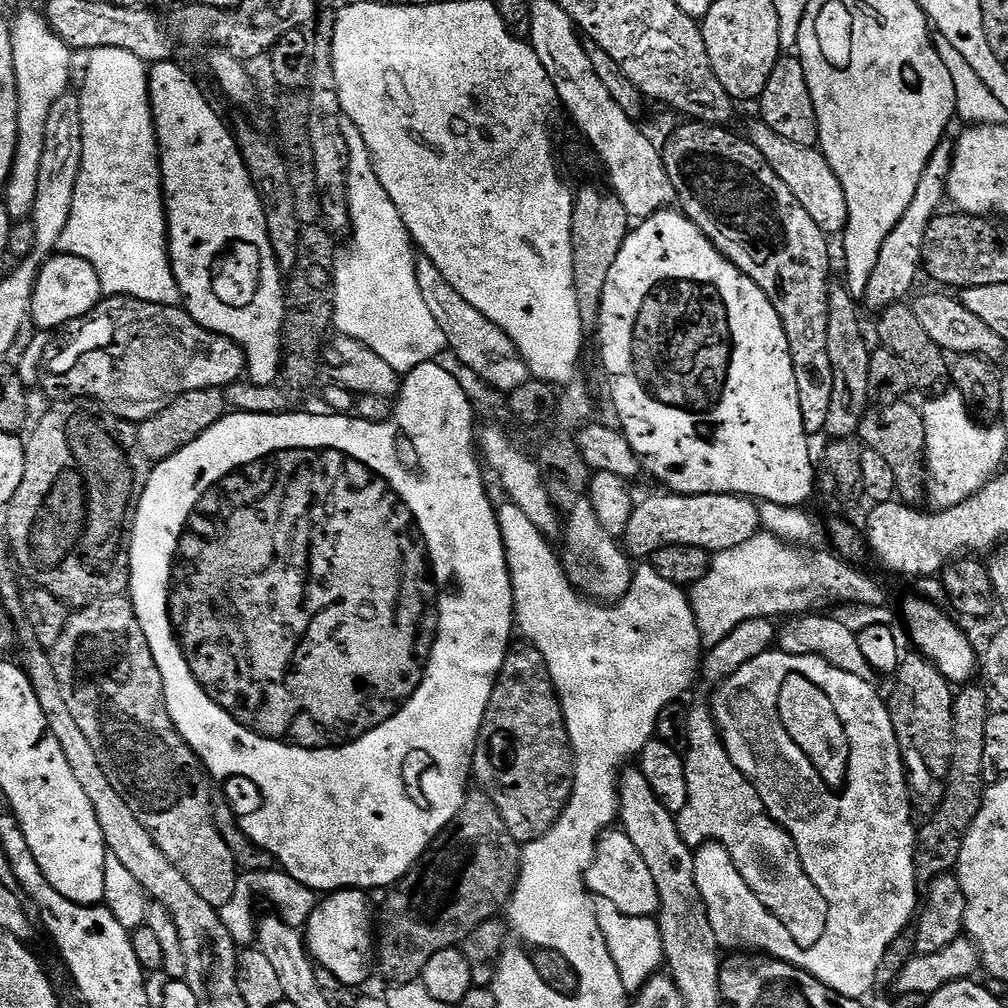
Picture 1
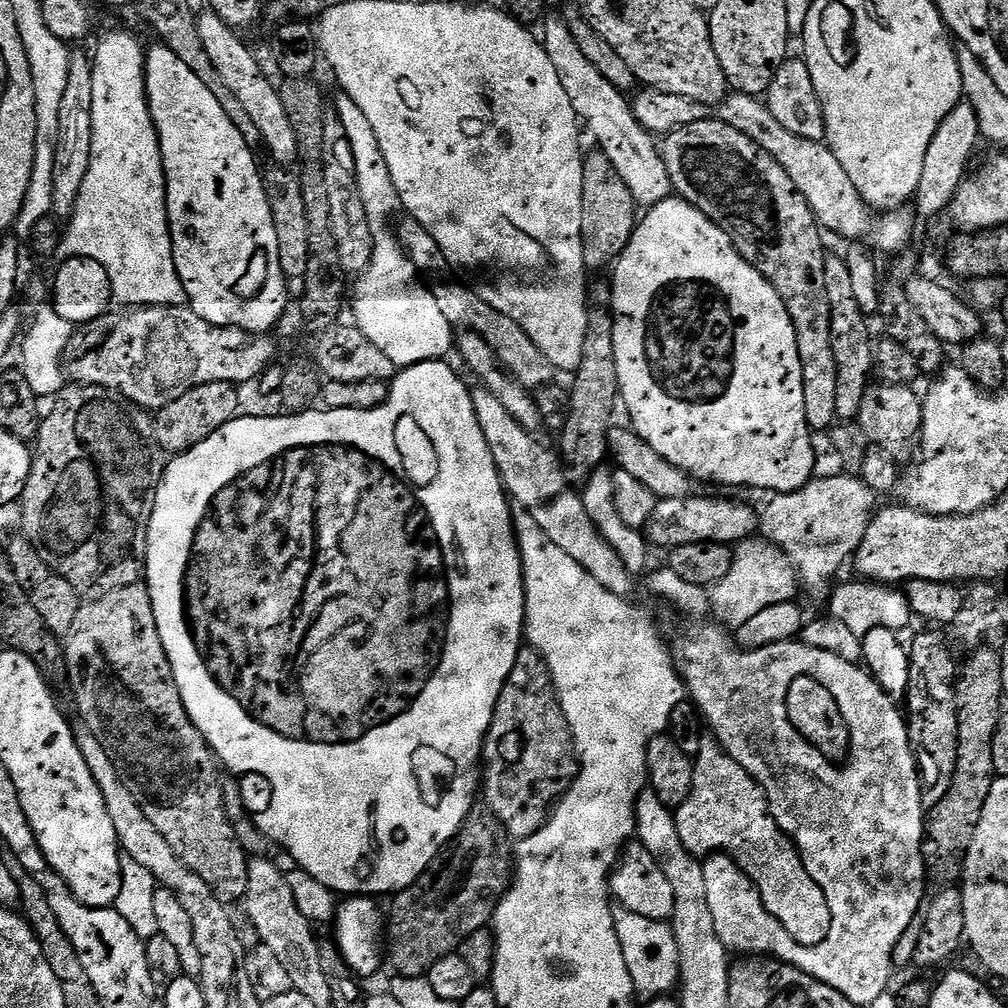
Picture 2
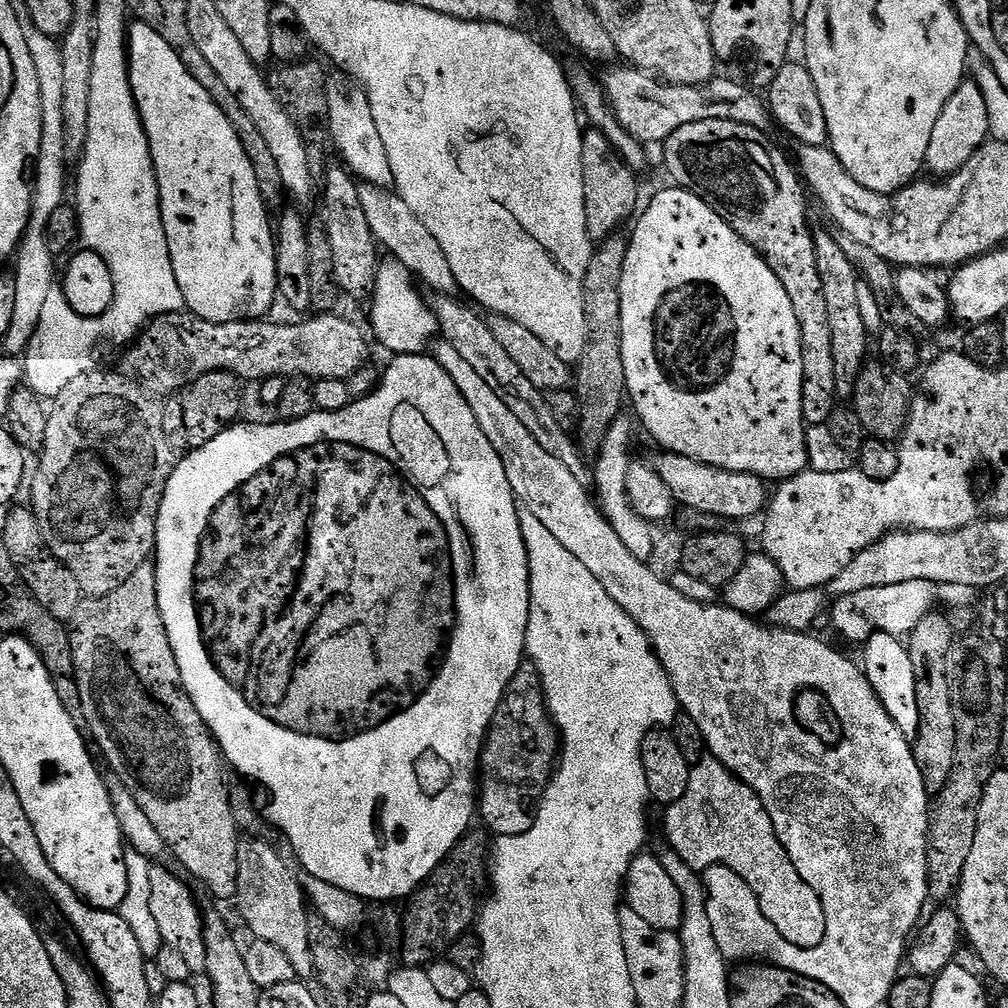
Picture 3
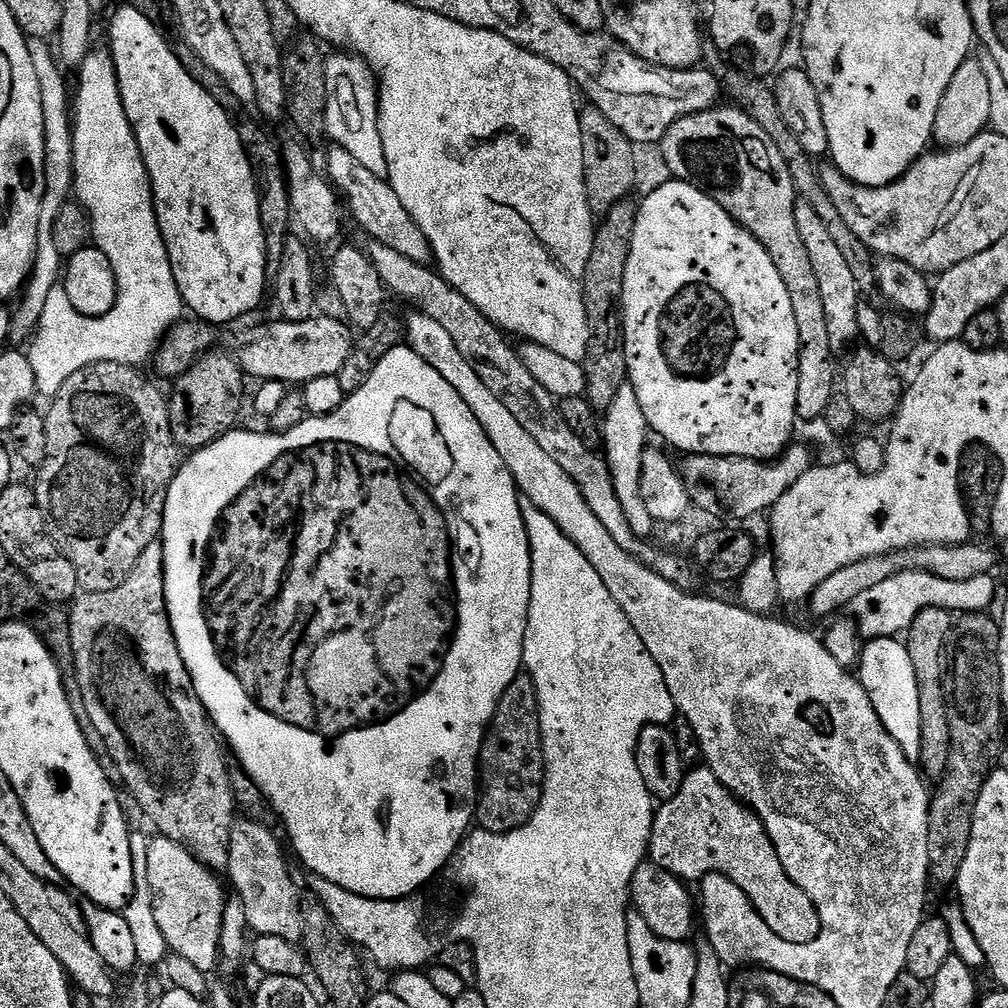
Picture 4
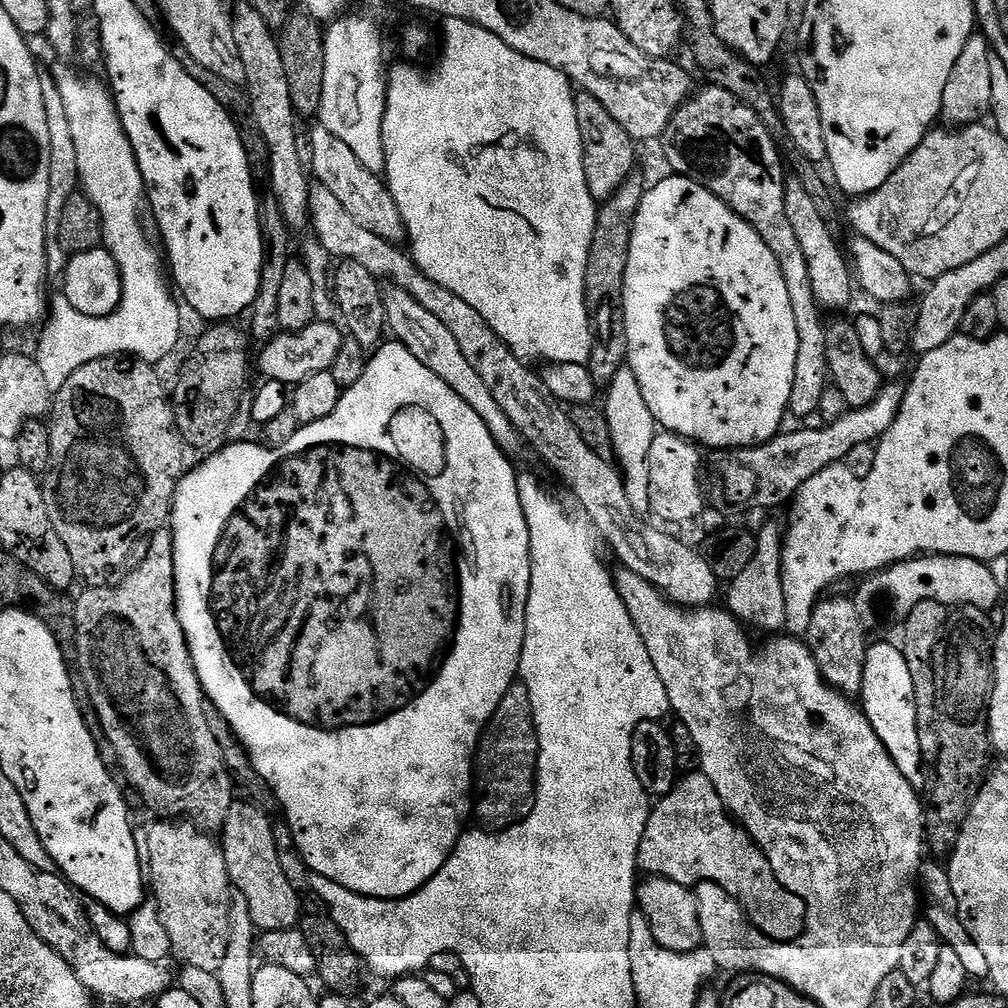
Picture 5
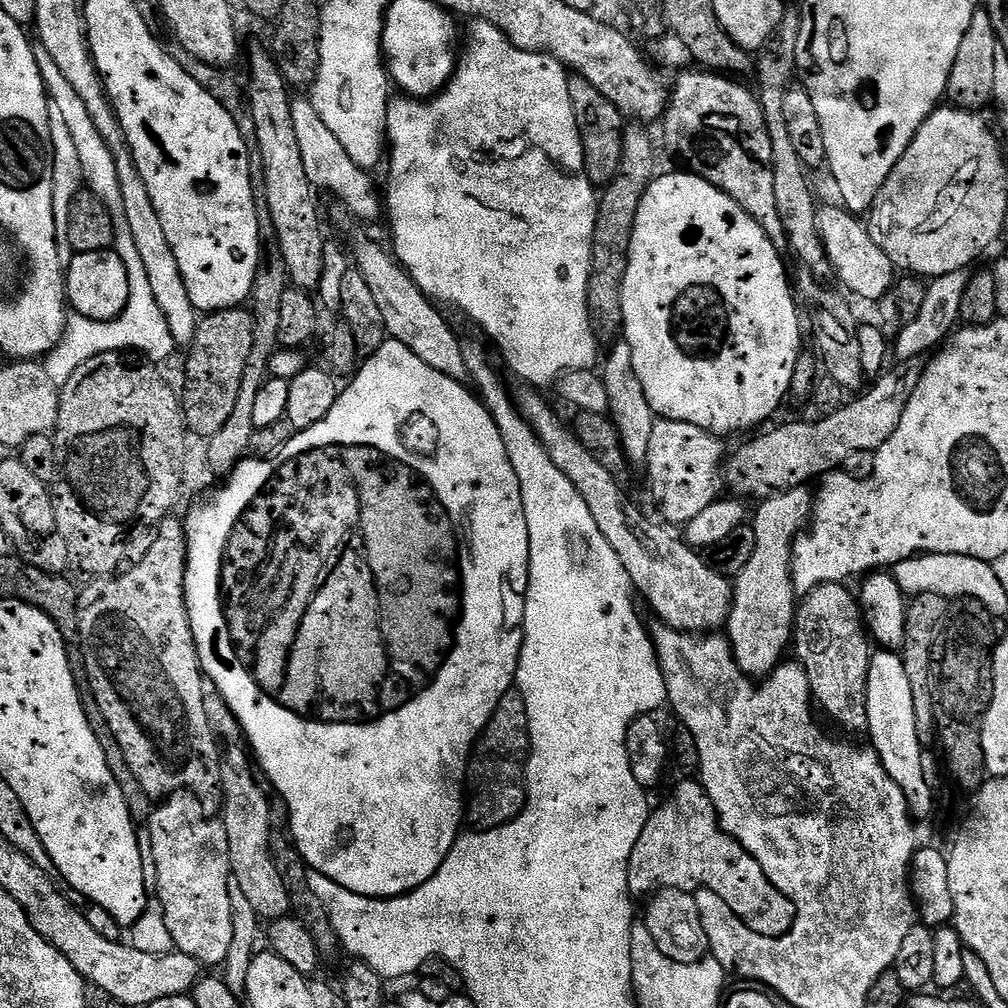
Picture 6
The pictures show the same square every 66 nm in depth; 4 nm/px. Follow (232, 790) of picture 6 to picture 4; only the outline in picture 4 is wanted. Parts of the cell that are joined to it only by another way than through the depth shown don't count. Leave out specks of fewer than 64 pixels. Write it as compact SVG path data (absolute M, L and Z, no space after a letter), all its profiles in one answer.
M237 819L230 834L230 862L226 875L232 879L232 884L236 887L235 895L242 902L242 906L246 906L246 922L256 936L273 936L300 942L303 938L303 910L300 900L302 892L291 881L290 864L284 861L284 852L280 849L280 844L272 831L269 825L259 824L257 820Z

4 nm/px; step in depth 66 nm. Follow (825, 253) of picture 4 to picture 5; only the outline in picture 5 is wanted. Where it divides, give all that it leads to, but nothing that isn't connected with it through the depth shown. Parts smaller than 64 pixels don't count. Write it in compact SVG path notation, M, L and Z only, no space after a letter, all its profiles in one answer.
M795 178L784 181L786 190L786 219L790 221L790 227L802 246L802 255L806 257L806 267L810 269L810 286L814 286L814 298L820 304L821 309L828 308L832 314L840 314L844 307L852 300L852 288L854 292L854 272L850 267L849 257L845 249L840 248L836 241L833 225L828 224L823 218L814 198L806 191L806 186Z

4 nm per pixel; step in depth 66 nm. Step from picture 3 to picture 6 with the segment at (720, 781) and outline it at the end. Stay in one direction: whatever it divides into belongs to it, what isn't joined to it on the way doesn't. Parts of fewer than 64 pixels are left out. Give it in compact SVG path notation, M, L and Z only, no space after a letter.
M684 778L672 792L672 797L653 811L648 817L638 843L634 845L634 854L630 854L628 863L628 890L637 897L651 897L664 888L682 890L695 894L701 888L713 891L730 906L742 922L760 935L768 936L768 887L771 882L766 878L762 866L730 834L720 829L720 820L716 817L714 806L706 794L703 784L696 778Z

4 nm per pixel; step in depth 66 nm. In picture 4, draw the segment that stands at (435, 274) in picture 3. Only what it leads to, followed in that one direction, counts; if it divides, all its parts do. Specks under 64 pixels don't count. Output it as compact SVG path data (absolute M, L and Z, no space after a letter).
M335 146L329 147L328 168L326 175L337 193L342 194L343 203L352 211L352 216L356 219L356 224L368 235L369 241L377 240L390 250L398 250L405 258L410 258L410 262L431 265L434 257L430 242L422 230L418 230L418 224L402 206L402 198L394 194L392 185L385 177L373 174L371 170L366 170L354 157L344 148Z

